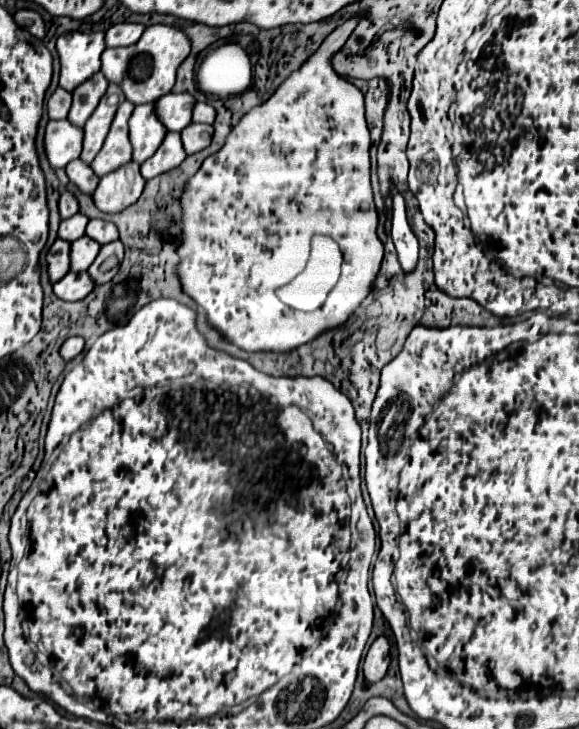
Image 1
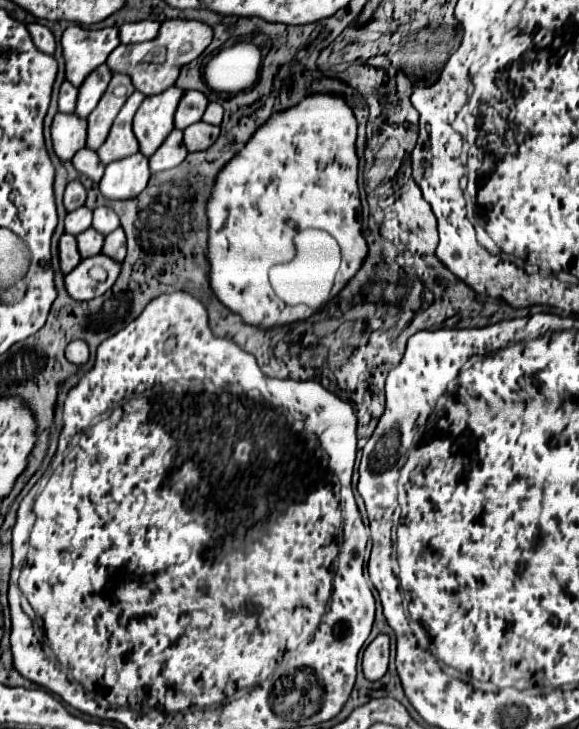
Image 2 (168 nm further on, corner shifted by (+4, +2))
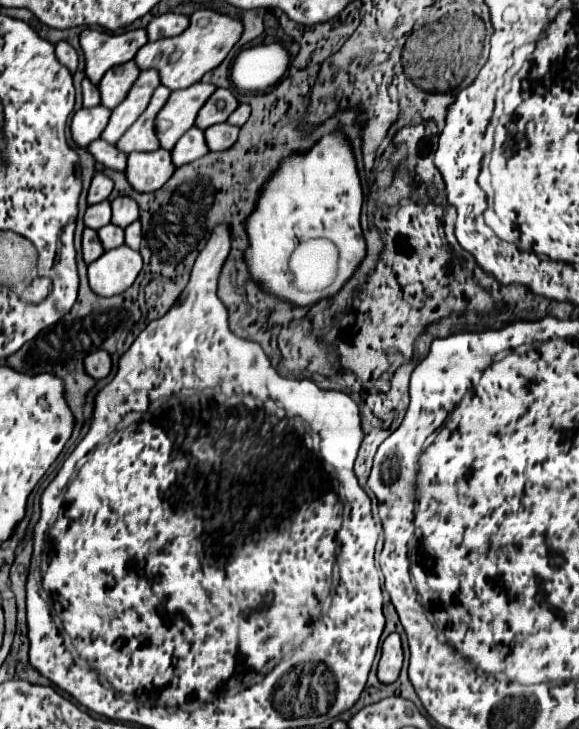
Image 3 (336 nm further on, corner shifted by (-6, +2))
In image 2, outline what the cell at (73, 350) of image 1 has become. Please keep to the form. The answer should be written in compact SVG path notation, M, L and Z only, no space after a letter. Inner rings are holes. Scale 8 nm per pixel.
M74 340L74 342L70 342L68 348L66 348L66 358L68 358L68 362L72 362L72 364L76 364L76 366L86 364L88 358L90 358L88 344L82 342L82 340Z

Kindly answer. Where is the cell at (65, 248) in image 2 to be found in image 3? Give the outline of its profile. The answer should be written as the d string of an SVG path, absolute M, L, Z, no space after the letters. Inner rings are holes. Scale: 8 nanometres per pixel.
M84 228L84 234L82 234L82 258L86 264L92 264L96 258L100 258L104 252L100 240L98 240L98 234L96 230L90 230L90 228Z

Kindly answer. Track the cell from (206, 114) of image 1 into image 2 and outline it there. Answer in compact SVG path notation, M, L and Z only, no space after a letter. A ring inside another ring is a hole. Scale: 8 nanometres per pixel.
M210 102L210 108L206 108L202 120L208 124L220 124L222 116L224 116L224 108L218 102Z

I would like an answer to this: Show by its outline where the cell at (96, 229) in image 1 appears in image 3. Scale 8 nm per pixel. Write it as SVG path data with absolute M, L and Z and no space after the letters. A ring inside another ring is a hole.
M116 198L112 202L112 222L126 228L134 220L138 220L138 204L132 198Z

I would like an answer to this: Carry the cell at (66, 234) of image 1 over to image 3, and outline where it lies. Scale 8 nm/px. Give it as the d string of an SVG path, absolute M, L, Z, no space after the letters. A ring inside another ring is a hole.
M104 200L100 204L94 204L94 206L88 206L86 208L86 214L84 214L84 224L92 230L98 230L102 226L106 226L110 222L110 216L112 216L112 210L110 210L110 202Z

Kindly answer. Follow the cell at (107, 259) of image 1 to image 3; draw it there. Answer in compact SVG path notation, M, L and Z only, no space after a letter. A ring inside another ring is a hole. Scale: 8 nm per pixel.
M136 220L136 222L132 222L126 230L126 240L124 240L124 244L126 246L130 246L130 248L140 248L140 240L142 240L142 236L140 236L140 220Z

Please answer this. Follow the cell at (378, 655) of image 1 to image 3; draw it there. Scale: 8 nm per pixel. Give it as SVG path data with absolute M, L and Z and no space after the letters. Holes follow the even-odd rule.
M390 634L382 642L382 656L378 662L378 680L384 684L392 684L402 668L402 644L398 634Z

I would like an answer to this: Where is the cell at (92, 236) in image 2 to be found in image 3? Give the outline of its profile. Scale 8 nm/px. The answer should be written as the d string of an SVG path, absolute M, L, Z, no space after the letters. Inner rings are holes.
M106 224L104 228L98 230L98 238L100 238L104 250L112 250L112 248L118 248L124 244L124 230L120 226Z

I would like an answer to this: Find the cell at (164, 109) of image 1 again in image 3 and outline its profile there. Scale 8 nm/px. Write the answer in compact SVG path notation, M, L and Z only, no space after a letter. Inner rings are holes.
M216 88L216 92L206 100L206 104L200 108L194 126L200 130L206 130L212 124L220 124L226 122L226 118L230 116L230 112L238 106L238 100L234 98L234 94L226 88Z

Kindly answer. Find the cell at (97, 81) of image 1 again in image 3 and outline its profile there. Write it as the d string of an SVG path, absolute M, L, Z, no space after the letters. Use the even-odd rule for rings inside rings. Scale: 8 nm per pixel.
M126 62L126 64L110 68L98 84L100 100L102 100L100 106L110 108L110 110L116 108L124 100L124 96L128 94L130 86L138 78L138 74L140 74L140 70L136 68L134 62Z

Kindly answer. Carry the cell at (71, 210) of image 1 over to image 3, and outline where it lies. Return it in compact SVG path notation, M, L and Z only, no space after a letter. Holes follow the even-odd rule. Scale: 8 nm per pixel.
M100 172L94 174L86 202L88 202L88 204L98 204L98 202L106 200L108 194L112 192L112 186L114 186L114 184L112 184L112 180L110 180L108 176L104 176L104 174L100 174Z

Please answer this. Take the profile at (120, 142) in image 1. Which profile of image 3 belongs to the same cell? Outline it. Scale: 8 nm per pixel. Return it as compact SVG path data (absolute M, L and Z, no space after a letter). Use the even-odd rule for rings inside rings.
M158 86L156 92L152 94L152 100L148 102L148 108L138 116L138 120L124 132L124 136L116 142L116 148L120 152L130 154L130 152L152 152L158 150L158 138L154 132L154 118L158 110L164 106L170 90L166 86Z

